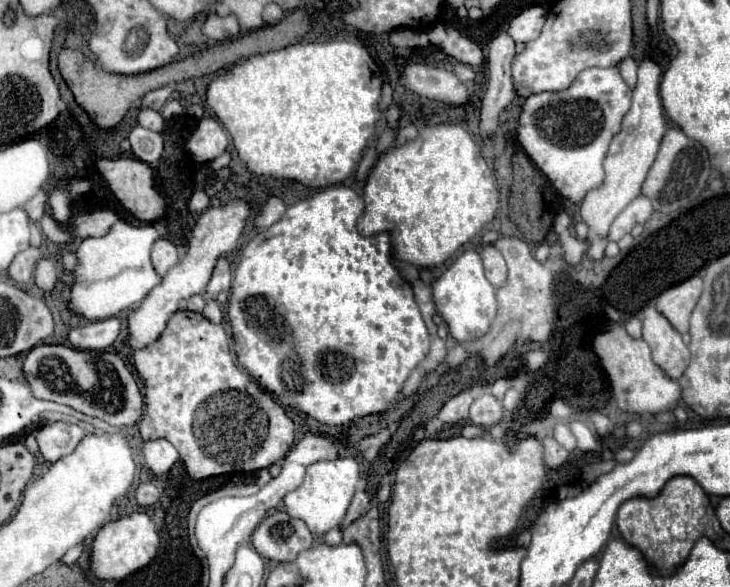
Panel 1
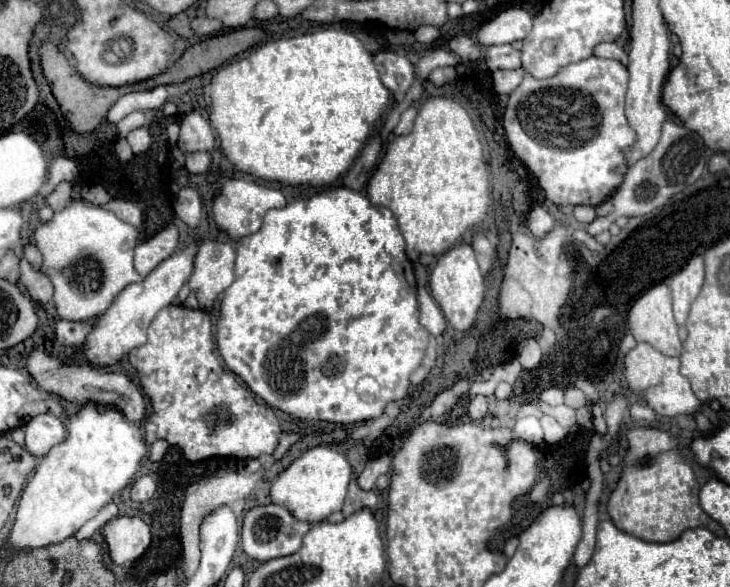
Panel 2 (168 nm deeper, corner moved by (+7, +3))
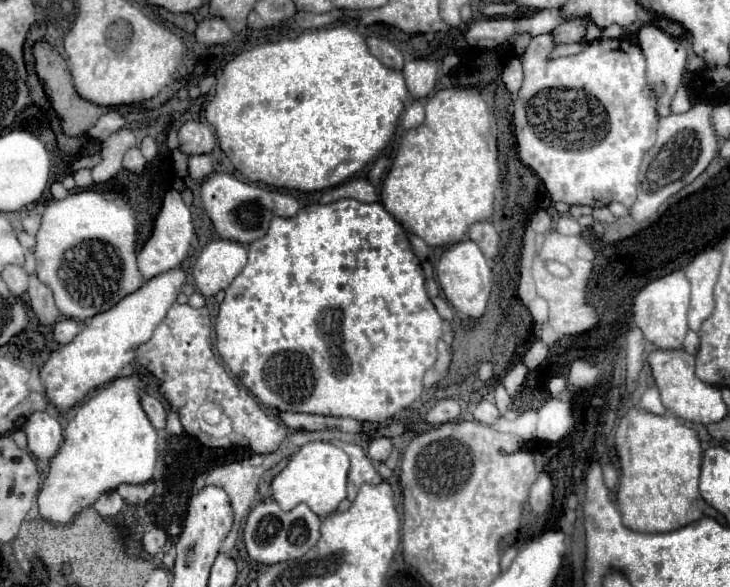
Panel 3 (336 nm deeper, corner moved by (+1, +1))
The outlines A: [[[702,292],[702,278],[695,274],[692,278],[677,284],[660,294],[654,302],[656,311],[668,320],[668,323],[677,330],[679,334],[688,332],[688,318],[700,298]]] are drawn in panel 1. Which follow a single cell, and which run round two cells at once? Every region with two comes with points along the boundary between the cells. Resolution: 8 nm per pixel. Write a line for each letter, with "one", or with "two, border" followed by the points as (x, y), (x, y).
A: one

